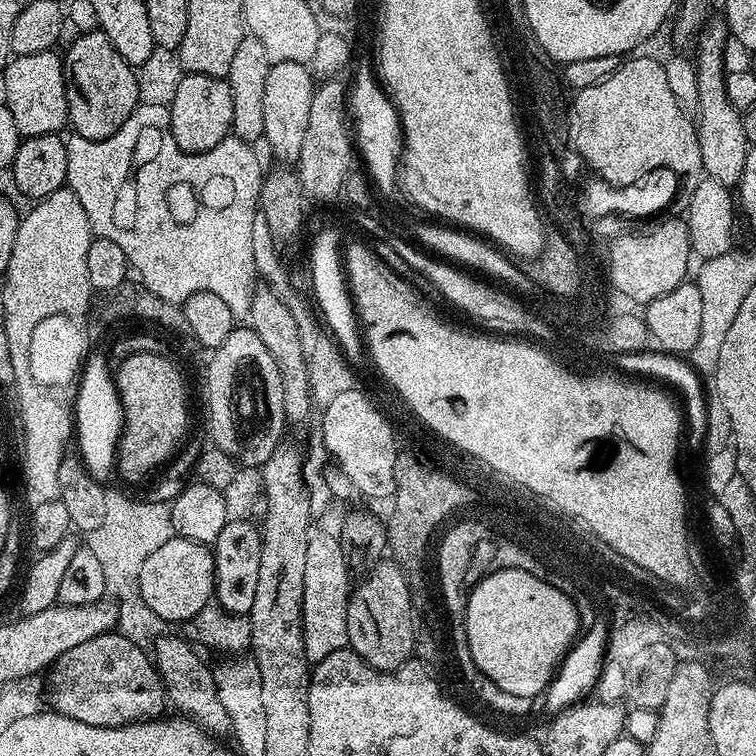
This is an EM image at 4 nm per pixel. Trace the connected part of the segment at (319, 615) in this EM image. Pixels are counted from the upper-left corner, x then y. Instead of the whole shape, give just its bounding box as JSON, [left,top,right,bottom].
[304,530,350,662]

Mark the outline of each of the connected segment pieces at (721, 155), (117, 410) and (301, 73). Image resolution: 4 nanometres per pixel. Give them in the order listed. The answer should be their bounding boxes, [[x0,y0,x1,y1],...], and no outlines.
[[694,19,750,189],[74,353,123,480],[262,62,314,162]]

